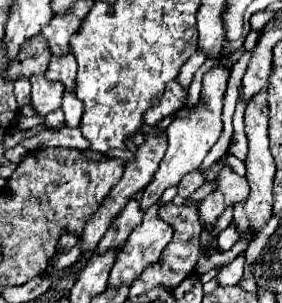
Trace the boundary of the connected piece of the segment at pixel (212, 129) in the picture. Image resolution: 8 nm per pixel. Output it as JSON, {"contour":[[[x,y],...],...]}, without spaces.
{"contour":[[[217,65],[213,69],[209,69],[203,77],[203,91],[201,91],[201,101],[191,109],[191,117],[189,119],[181,119],[175,117],[171,121],[171,125],[167,127],[167,139],[169,139],[169,149],[163,157],[163,161],[159,163],[157,173],[153,175],[151,183],[143,189],[141,193],[141,211],[147,211],[151,205],[155,205],[163,191],[169,187],[177,187],[181,183],[181,179],[199,169],[199,165],[203,163],[205,155],[209,153],[209,149],[215,145],[215,141],[219,139],[221,131],[223,131],[223,123],[221,123],[221,109],[223,109],[223,93],[227,89],[227,79],[229,79],[229,69]]]}

